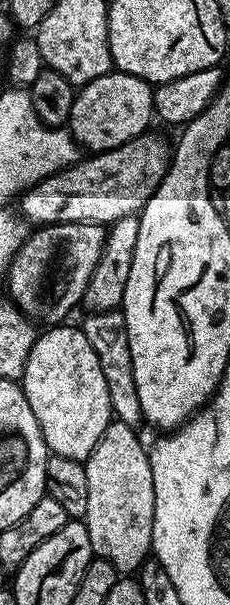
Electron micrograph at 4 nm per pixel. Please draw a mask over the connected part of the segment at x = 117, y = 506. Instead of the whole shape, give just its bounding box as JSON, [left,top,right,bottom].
[84,420,154,576]

